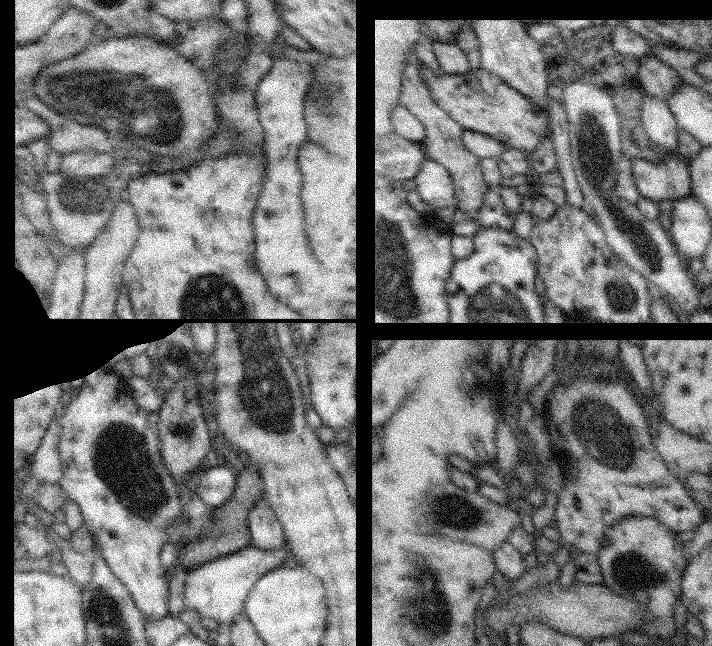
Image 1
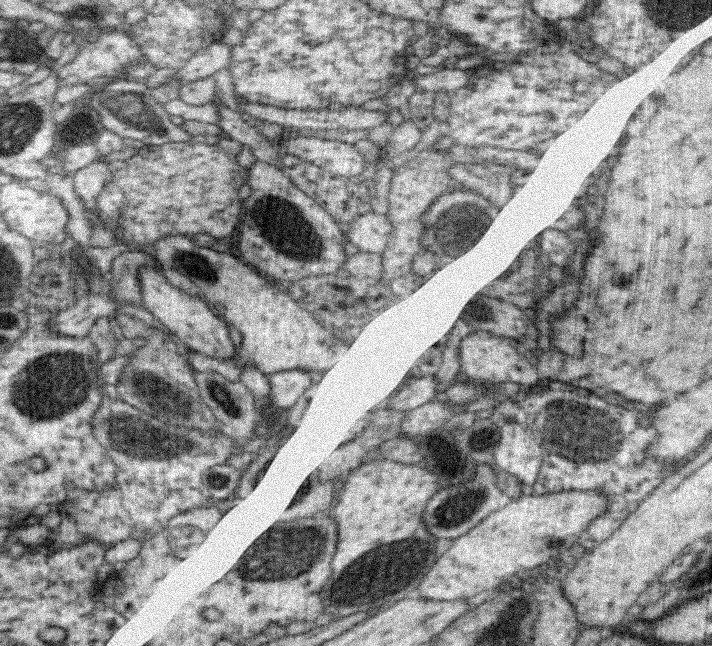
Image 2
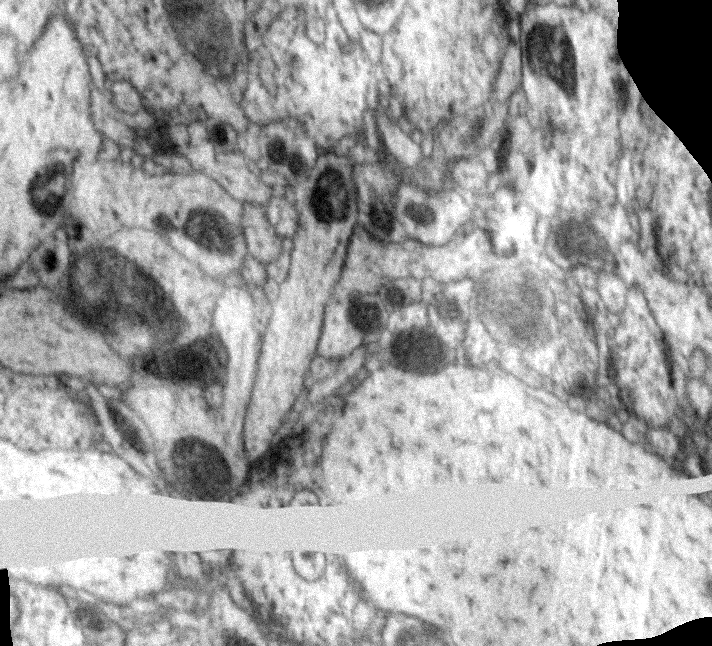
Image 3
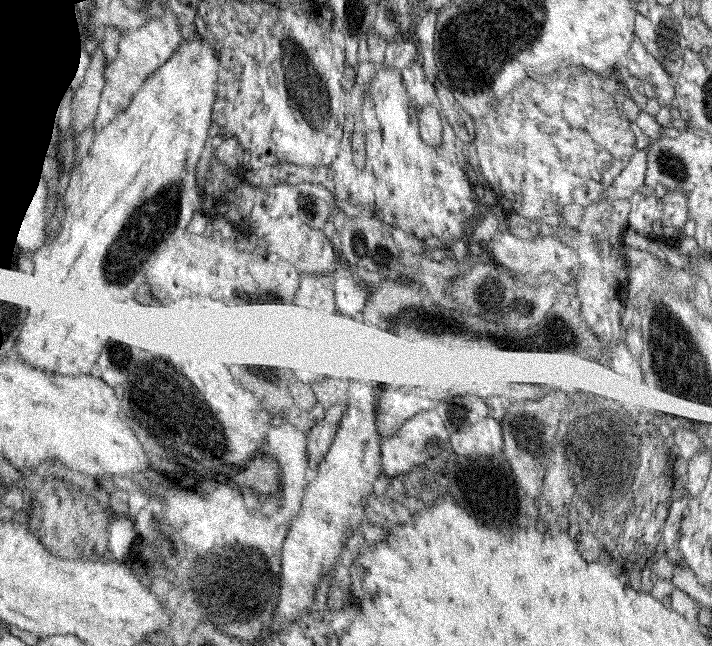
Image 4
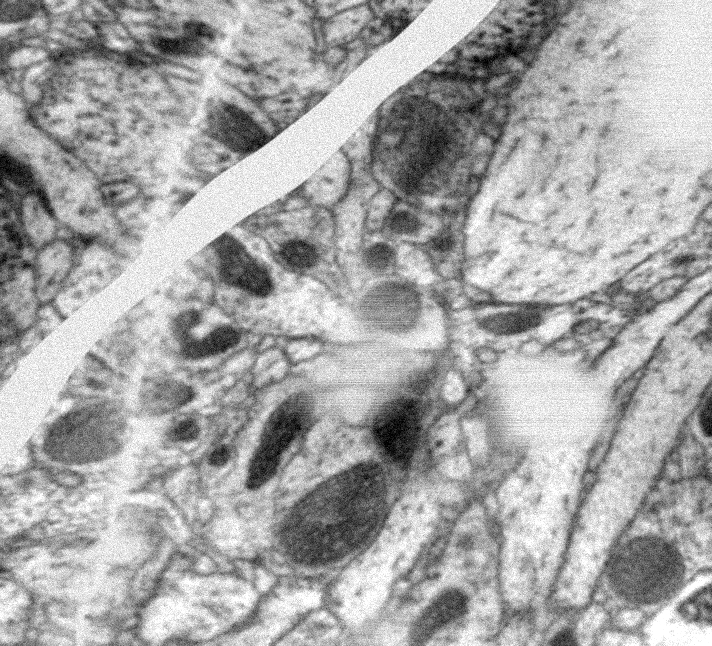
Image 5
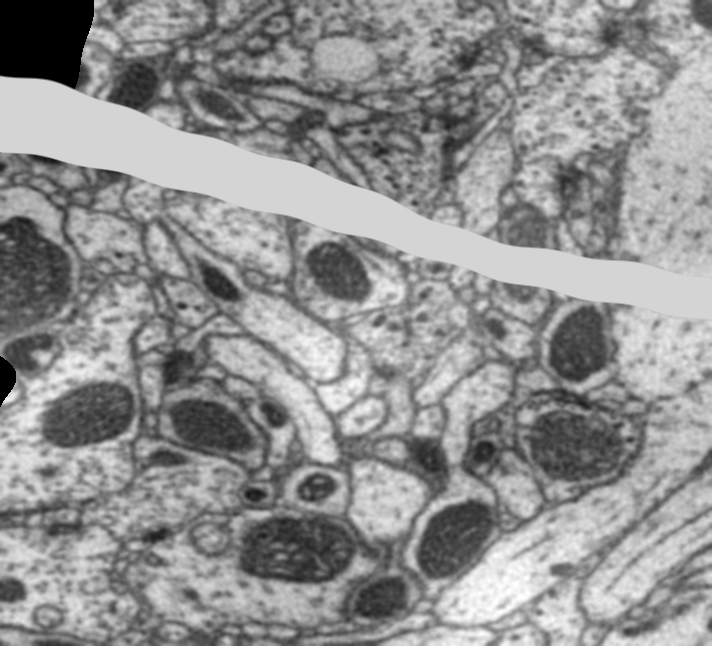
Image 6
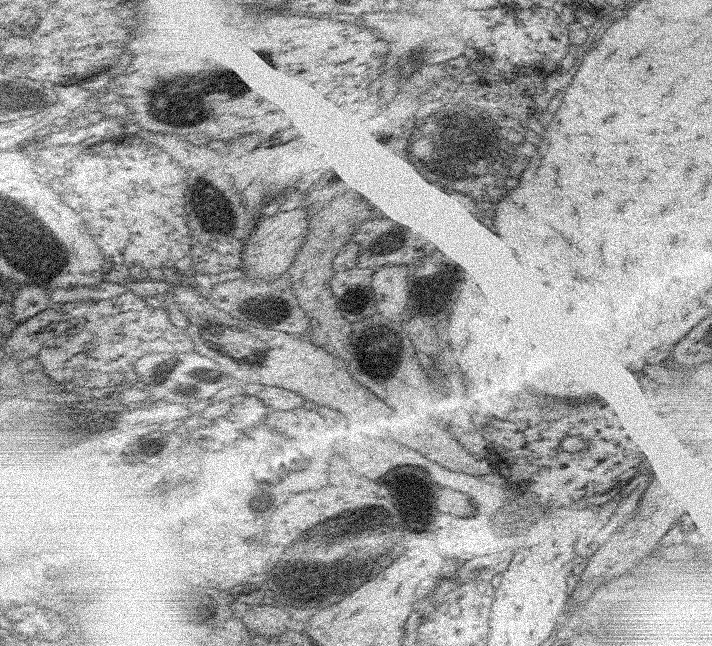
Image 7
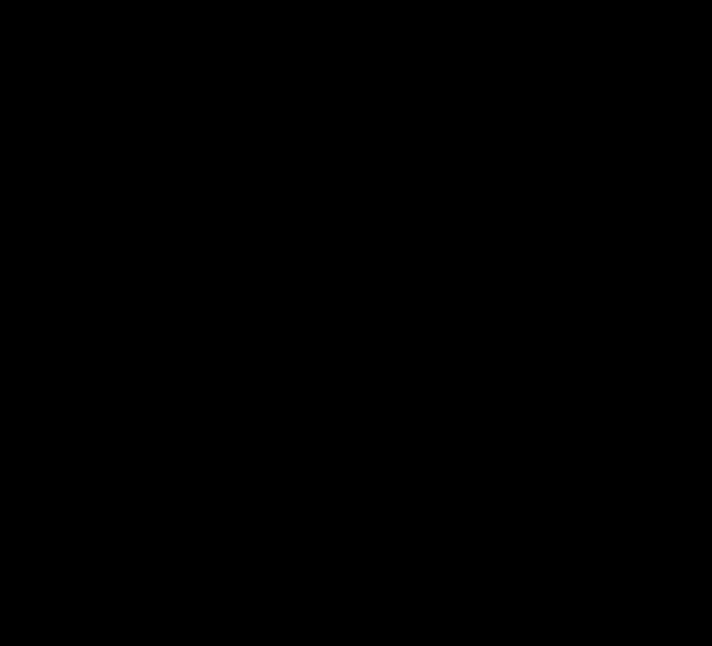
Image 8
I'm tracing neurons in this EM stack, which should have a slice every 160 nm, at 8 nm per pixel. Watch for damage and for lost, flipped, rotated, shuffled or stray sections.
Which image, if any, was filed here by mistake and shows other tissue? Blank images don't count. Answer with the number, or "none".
1

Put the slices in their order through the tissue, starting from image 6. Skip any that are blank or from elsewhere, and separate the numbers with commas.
6, 2, 5, 7, 3, 4

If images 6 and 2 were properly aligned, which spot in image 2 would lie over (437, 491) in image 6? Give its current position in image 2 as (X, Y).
(446, 466)

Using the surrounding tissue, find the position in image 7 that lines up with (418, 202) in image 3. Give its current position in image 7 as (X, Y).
(248, 269)

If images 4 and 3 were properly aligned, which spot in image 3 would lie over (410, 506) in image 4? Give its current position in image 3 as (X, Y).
(345, 376)

